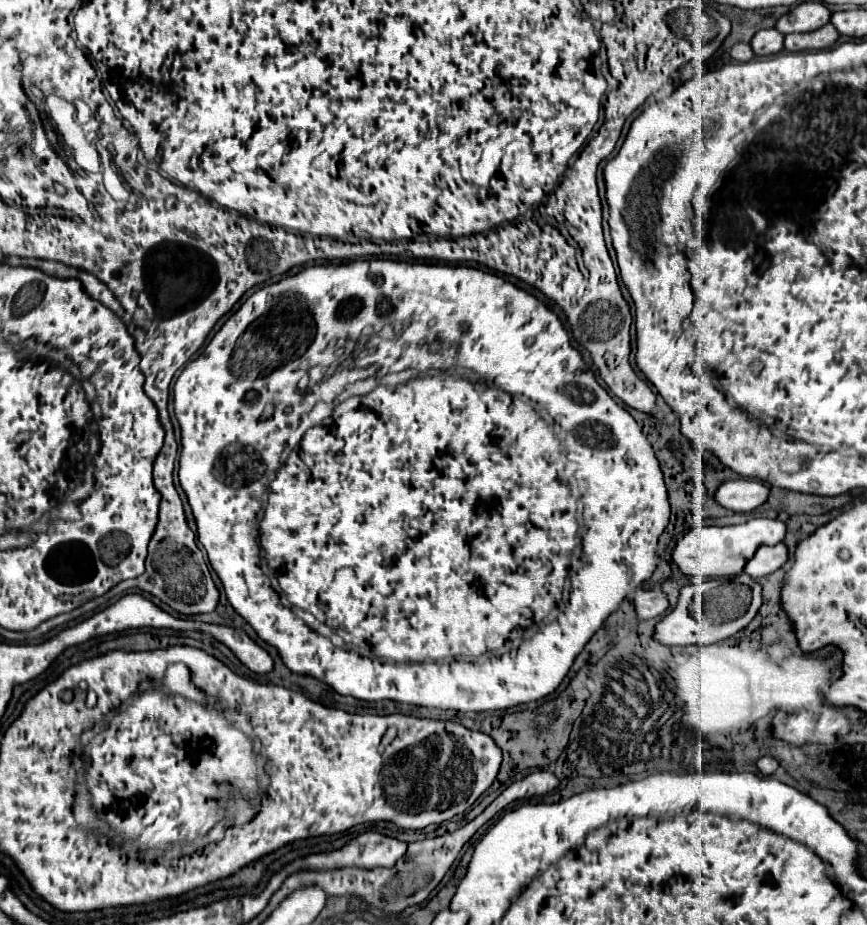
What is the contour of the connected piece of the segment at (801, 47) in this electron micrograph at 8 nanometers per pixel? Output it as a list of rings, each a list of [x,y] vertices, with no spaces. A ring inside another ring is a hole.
[[[827,23],[817,31],[809,33],[795,33],[795,35],[785,35],[785,49],[787,51],[817,51],[817,49],[827,49],[837,41],[839,33],[837,29]]]

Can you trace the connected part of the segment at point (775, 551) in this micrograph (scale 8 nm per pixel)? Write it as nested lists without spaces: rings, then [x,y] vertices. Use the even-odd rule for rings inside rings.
[[[777,543],[773,547],[761,547],[753,555],[753,559],[749,559],[749,563],[745,565],[745,573],[757,579],[777,571],[785,561],[787,561],[787,547],[783,543]]]

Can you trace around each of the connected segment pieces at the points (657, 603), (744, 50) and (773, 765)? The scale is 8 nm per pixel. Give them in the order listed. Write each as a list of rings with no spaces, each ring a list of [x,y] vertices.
[[[653,589],[653,591],[639,591],[633,599],[635,605],[635,613],[639,619],[653,619],[659,617],[669,605],[667,599],[661,591]]]
[[[737,43],[737,45],[733,45],[731,47],[731,57],[735,59],[735,61],[751,61],[753,59],[753,49],[751,49],[751,45],[747,45],[747,43]]]
[[[761,757],[759,761],[757,761],[757,769],[763,773],[763,775],[773,775],[775,771],[777,771],[777,767],[779,767],[779,761],[775,759],[775,757]]]

